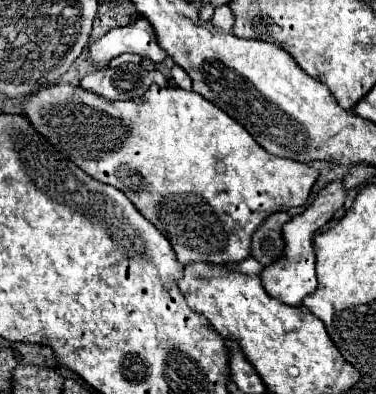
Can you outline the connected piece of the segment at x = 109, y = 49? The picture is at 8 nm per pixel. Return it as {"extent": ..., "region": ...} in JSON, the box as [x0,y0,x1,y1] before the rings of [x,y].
{"extent":[87,18,167,68],"region":[[[137,18],[133,24],[113,28],[105,36],[95,40],[89,46],[87,60],[95,68],[103,68],[109,64],[109,60],[125,52],[139,54],[153,62],[163,62],[167,58],[165,50],[161,50],[155,42],[155,32],[151,30],[151,24],[145,18]]]}

